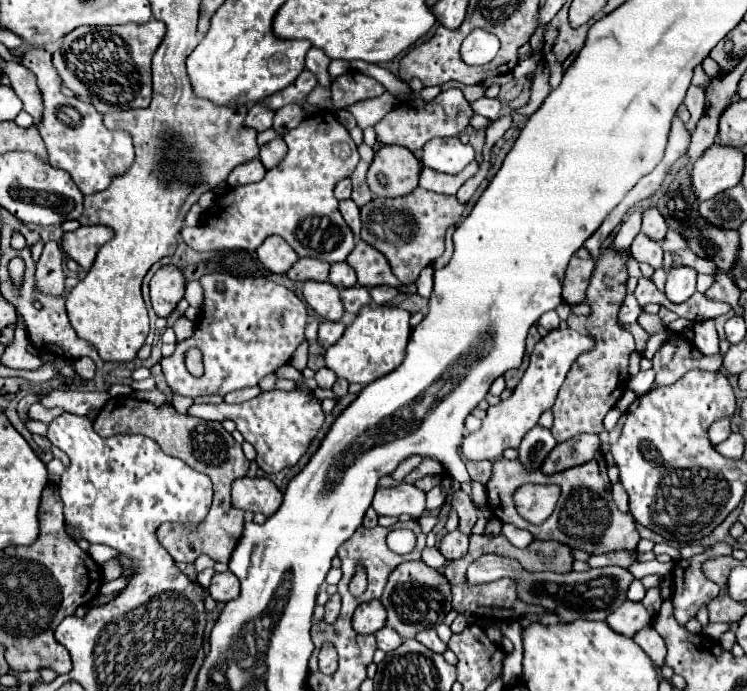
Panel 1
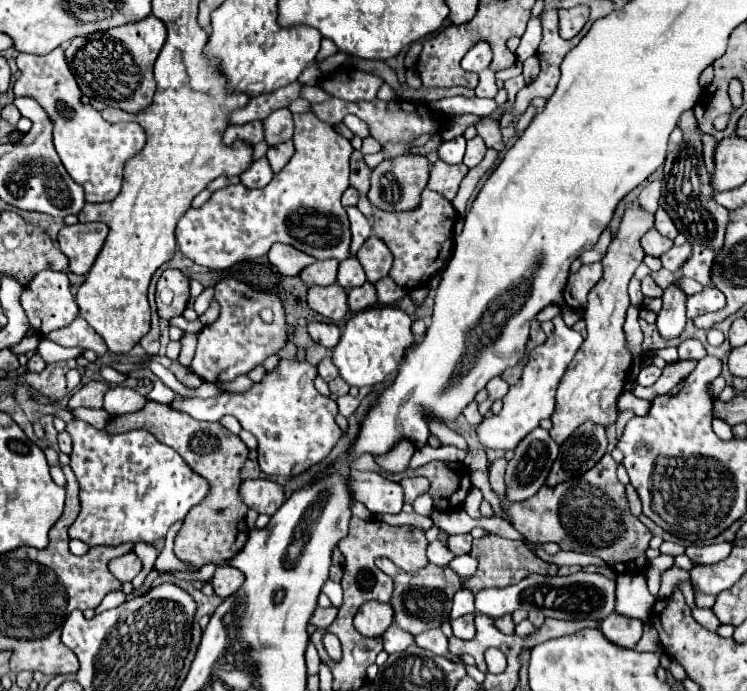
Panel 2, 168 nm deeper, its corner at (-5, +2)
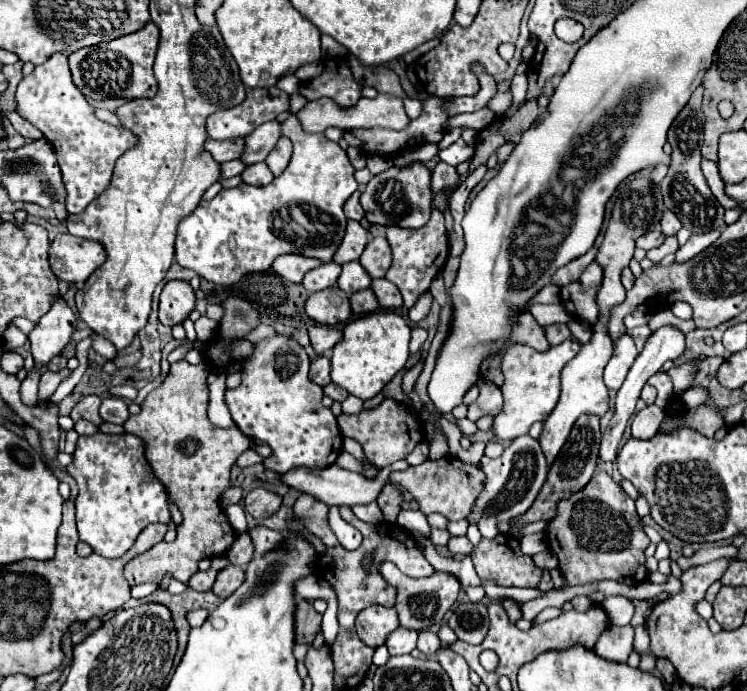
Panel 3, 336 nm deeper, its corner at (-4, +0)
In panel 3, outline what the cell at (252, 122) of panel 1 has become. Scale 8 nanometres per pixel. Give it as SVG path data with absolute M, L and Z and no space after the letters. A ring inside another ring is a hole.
M243 138L239 140L223 140L223 142L215 142L215 140L207 140L205 142L205 150L219 162L229 162L229 160L237 160L243 154Z

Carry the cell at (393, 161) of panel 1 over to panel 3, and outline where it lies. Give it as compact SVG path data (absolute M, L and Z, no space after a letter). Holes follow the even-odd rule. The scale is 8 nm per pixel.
M415 162L405 168L391 166L389 170L373 176L361 194L361 206L371 224L421 228L431 216L431 198L431 172L423 164Z

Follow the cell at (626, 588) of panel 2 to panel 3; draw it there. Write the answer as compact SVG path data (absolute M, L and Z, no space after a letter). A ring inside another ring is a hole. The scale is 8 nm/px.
M609 596L601 602L601 606L605 608L613 626L627 626L633 618L633 612L635 612L633 604L623 596Z

